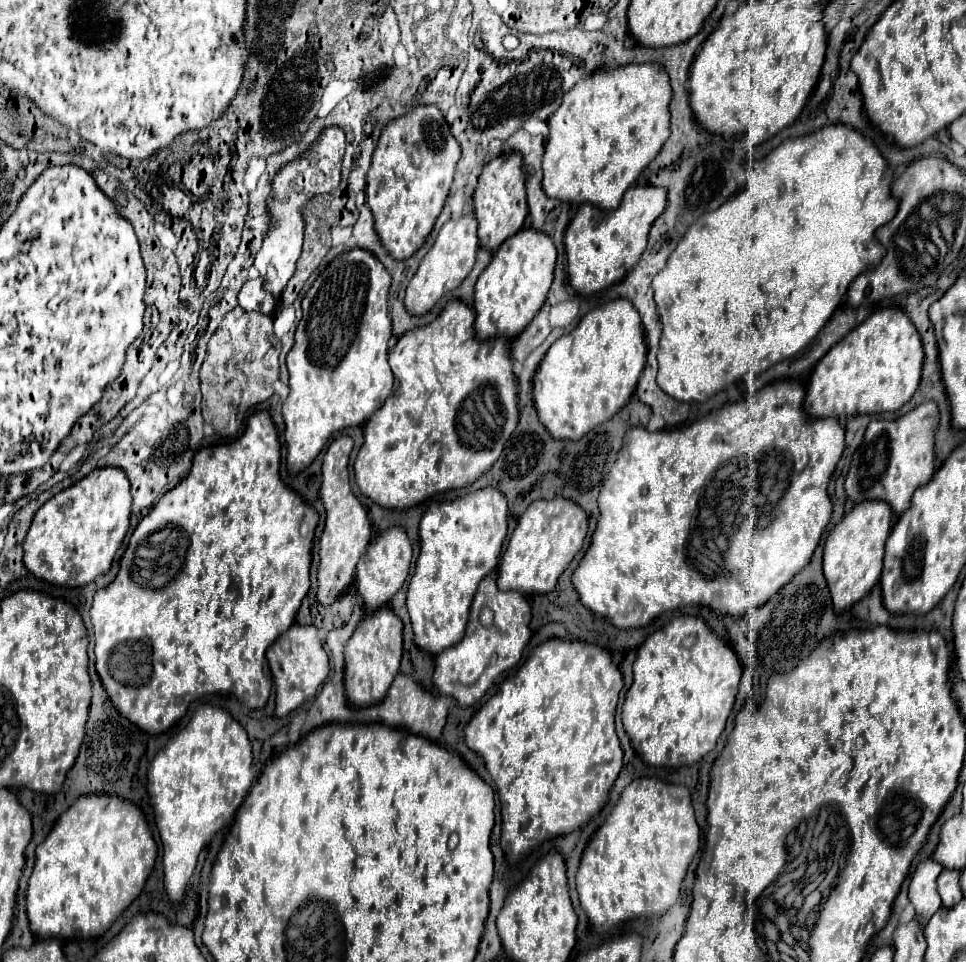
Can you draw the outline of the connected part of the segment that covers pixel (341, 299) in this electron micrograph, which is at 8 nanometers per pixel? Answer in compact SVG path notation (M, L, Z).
M355 248L331 260L305 292L301 302L303 318L295 332L295 344L287 354L289 396L283 404L283 418L289 474L299 474L305 470L323 450L331 434L343 428L363 426L391 394L393 372L387 362L387 342L391 338L391 316L387 302L389 284L391 274L383 268L383 264L371 252Z

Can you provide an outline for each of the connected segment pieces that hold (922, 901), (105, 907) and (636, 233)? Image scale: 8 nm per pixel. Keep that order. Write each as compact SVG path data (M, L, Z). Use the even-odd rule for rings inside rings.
M927 858L927 860L917 864L915 874L911 878L909 900L915 906L917 920L919 920L921 926L925 926L927 920L931 920L931 916L941 906L941 896L937 892L937 878L939 878L941 872L943 872L941 864Z
M81 796L59 816L57 824L37 846L37 860L27 888L29 928L37 938L97 938L103 936L123 910L141 894L157 858L157 842L143 812L117 796Z
M631 186L619 208L611 212L601 212L593 204L583 204L565 232L567 280L571 288L581 296L589 296L623 280L623 276L631 272L631 268L639 262L639 256L645 252L651 224L663 212L665 202L665 188Z

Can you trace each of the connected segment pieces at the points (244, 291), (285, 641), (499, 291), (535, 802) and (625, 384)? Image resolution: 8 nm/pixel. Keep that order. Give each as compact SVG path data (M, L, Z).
M261 278L249 280L239 292L239 306L245 310L257 310L267 316L275 310L275 298L261 288Z
M293 624L269 650L267 660L271 666L273 682L275 682L275 716L283 718L309 698L313 698L329 674L329 656L317 638L315 626L299 626Z
M535 228L519 230L515 236L511 236L499 246L489 266L483 270L475 284L473 330L477 340L487 340L495 336L515 338L527 328L527 324L545 304L547 292L553 282L555 260L557 250L553 246L553 240Z
M551 638L533 650L519 668L515 682L503 682L499 692L467 724L465 742L485 760L497 784L503 816L501 848L509 864L519 862L541 840L567 836L581 828L607 804L611 786L623 768L623 750L615 734L615 708L621 688L621 672L605 648Z
M617 298L589 310L573 332L551 344L537 368L533 402L541 424L553 438L579 440L603 420L611 420L635 392L645 356L643 326L631 300Z

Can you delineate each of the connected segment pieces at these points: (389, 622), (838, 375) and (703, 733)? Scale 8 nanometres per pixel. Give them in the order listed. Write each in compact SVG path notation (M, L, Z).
M391 608L367 614L345 644L345 694L353 706L371 706L387 696L403 654L403 622Z
M899 308L877 310L817 362L803 410L809 416L813 408L813 418L899 410L915 394L921 380L921 366L923 344L907 314Z
M679 616L667 626L653 632L639 648L633 664L633 684L625 696L621 720L631 738L635 752L653 766L689 766L711 752L725 730L725 722L733 710L735 694L743 676L737 654L713 634L701 618Z

